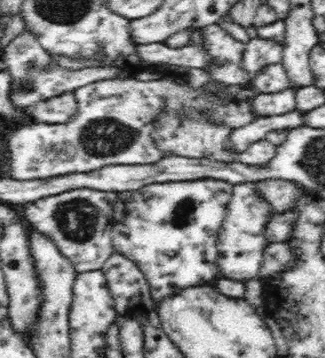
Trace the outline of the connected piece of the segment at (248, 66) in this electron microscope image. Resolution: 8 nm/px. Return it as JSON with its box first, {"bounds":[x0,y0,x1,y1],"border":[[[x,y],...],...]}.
{"bounds":[242,37,283,87],"border":[[[259,37],[250,38],[250,40],[245,43],[245,48],[242,66],[243,71],[249,74],[248,87],[251,87],[255,74],[258,74],[258,71],[262,70],[262,67],[282,63],[283,47],[280,43],[275,42],[275,40]]]}

